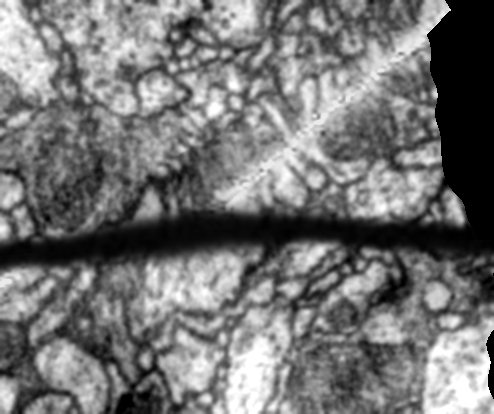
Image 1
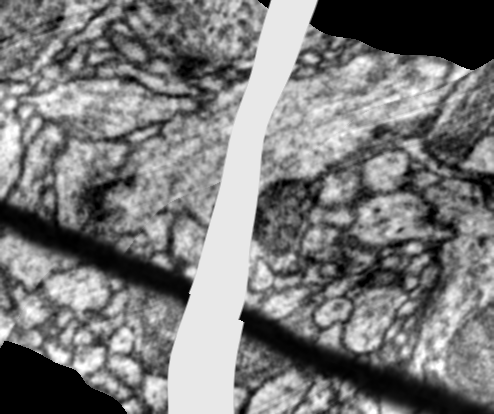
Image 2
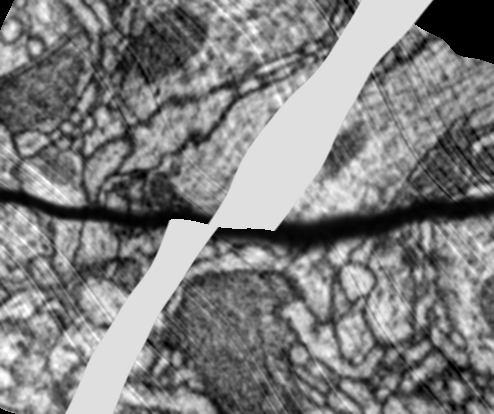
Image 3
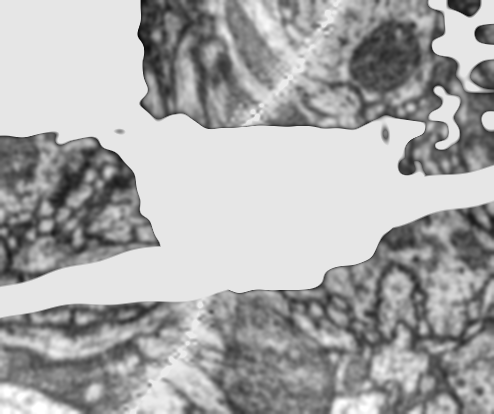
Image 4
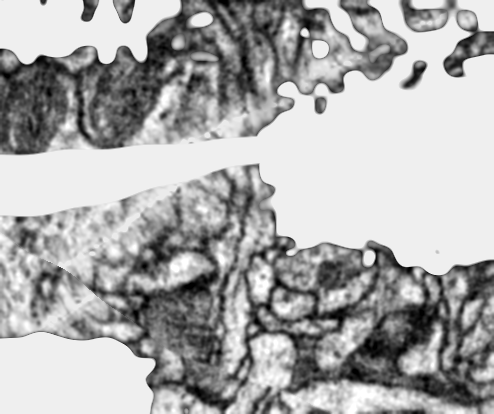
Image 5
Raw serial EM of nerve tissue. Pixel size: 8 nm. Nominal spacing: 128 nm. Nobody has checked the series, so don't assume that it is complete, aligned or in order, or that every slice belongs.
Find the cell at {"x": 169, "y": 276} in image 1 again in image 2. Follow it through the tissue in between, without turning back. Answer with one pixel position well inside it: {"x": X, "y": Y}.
{"x": 295, "y": 132}

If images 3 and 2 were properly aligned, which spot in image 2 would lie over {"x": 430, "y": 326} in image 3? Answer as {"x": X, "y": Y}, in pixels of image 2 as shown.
{"x": 398, "y": 355}

